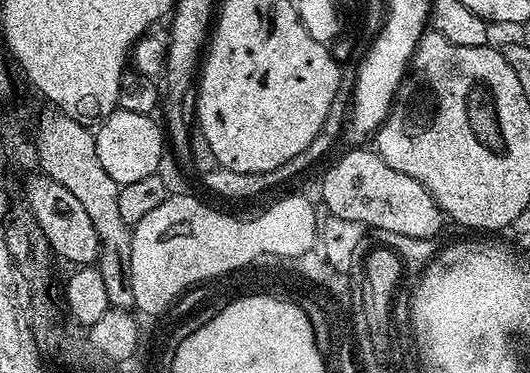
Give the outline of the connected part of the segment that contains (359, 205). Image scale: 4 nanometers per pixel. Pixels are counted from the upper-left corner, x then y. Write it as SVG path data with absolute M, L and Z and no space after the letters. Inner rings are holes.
M351 149L323 175L323 203L327 211L346 221L359 222L366 229L383 229L389 233L401 233L414 239L435 239L445 224L443 210L435 204L435 198L413 177L397 173L374 150Z

